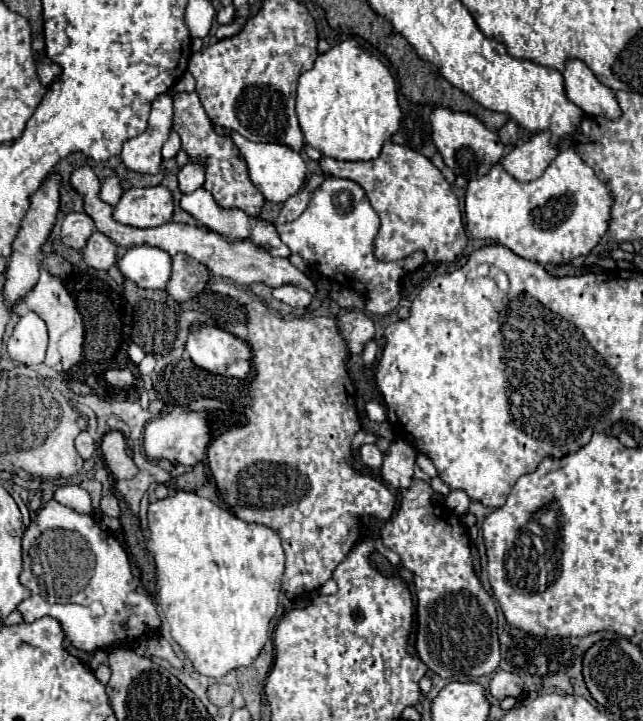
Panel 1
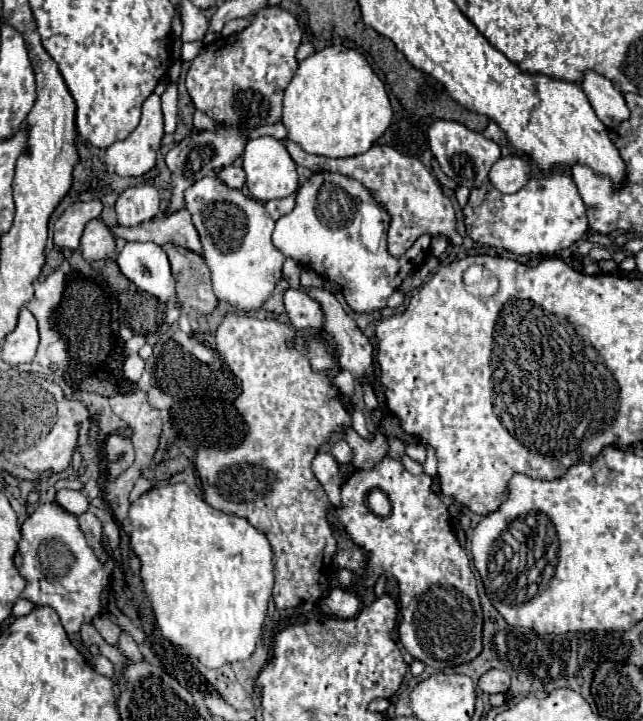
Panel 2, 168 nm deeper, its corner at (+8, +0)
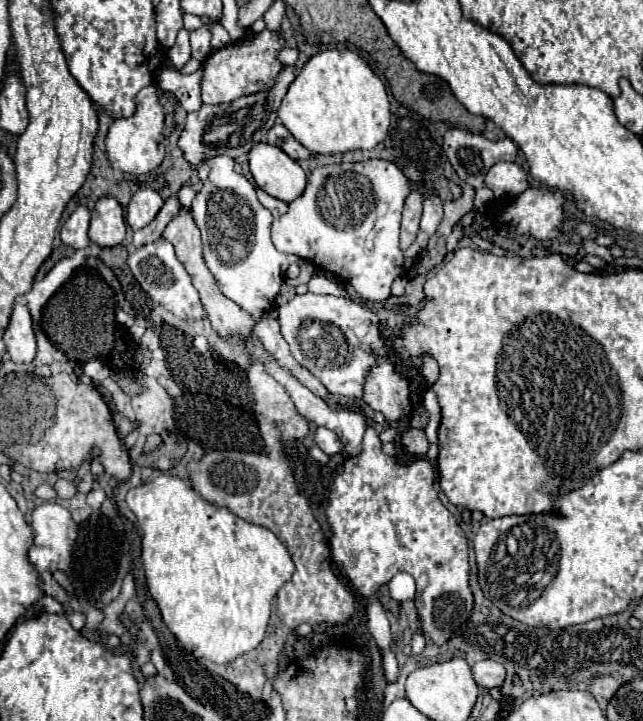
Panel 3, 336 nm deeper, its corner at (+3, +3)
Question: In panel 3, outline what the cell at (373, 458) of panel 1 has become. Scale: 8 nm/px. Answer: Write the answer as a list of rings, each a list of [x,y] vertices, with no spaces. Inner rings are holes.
[[[318,427],[316,431],[314,431],[314,441],[316,441],[316,445],[324,451],[324,453],[328,453],[328,455],[336,455],[336,453],[342,453],[342,441],[338,439],[338,435],[334,435],[334,431],[330,431],[330,429],[324,429],[324,427]]]

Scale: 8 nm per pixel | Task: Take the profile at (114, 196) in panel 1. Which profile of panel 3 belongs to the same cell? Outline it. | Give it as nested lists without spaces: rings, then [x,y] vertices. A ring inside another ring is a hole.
[[[78,205],[76,211],[64,221],[60,229],[60,239],[64,245],[70,245],[74,249],[86,249],[88,247],[88,223],[90,223],[90,211],[84,205]]]

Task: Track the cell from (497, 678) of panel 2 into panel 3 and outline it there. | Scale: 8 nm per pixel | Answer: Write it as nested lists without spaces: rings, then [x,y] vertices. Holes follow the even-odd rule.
[[[494,659],[474,663],[472,673],[474,673],[474,681],[484,689],[500,687],[504,683],[504,679],[506,679],[504,667],[500,663],[494,663]]]

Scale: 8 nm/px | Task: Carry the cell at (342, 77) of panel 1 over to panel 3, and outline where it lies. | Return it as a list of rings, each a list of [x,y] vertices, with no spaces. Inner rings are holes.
[[[328,49],[316,53],[290,83],[286,97],[278,109],[282,125],[310,151],[328,155],[328,153],[346,153],[356,149],[374,149],[388,135],[390,127],[390,99],[382,79],[368,67],[366,59],[352,49]]]

